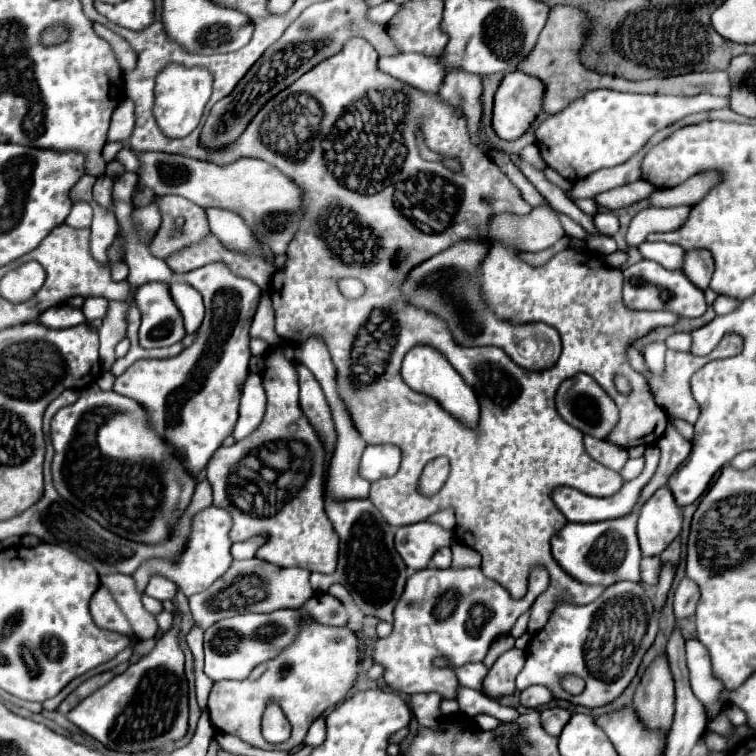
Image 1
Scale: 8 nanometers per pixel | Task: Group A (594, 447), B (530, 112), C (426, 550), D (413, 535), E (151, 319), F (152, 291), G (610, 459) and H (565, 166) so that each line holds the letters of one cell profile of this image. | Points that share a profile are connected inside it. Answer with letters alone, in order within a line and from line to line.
A G
B
C D
E F
H

